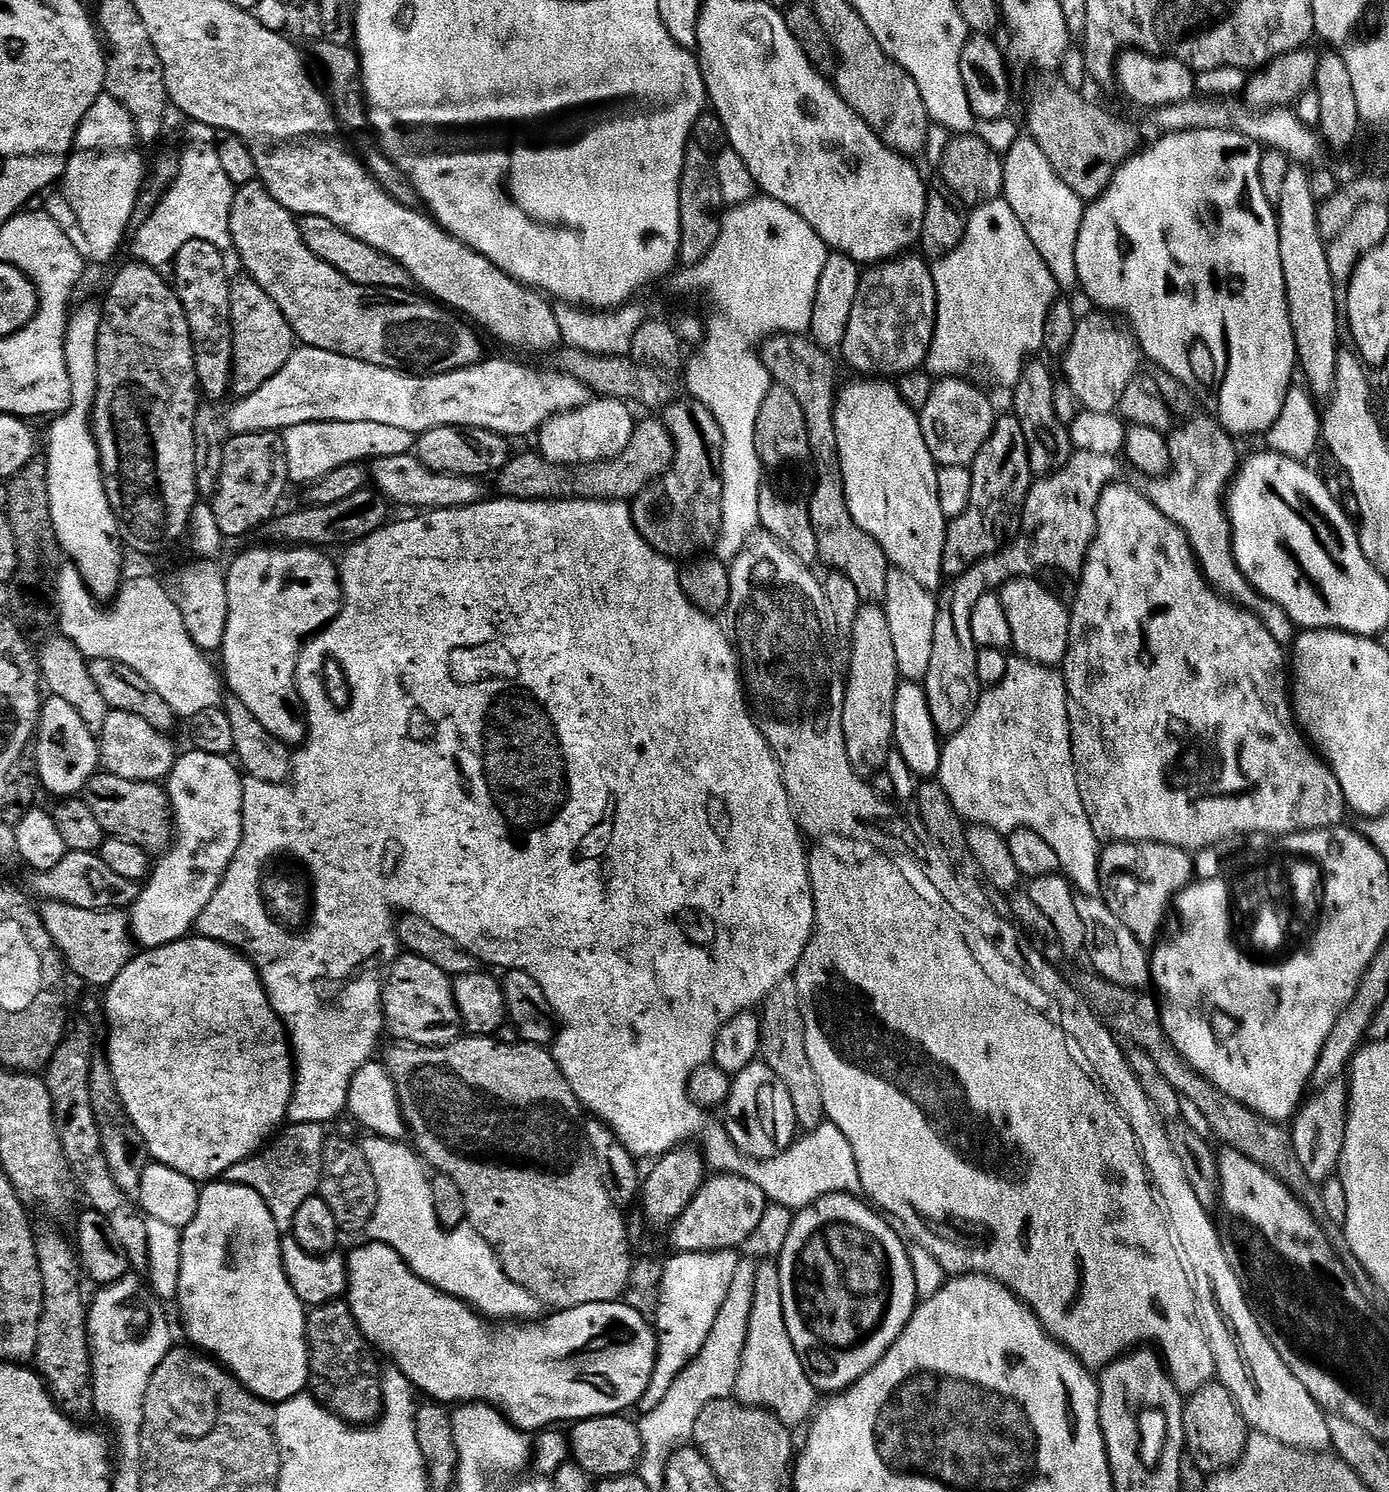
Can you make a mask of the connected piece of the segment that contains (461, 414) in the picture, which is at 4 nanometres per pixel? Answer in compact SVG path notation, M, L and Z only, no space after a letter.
M300 346L290 354L286 366L282 366L282 370L278 370L278 374L274 374L274 378L270 378L270 382L258 386L258 390L254 390L254 394L243 396L235 401L236 405L229 410L228 416L226 412L226 428L229 433L237 432L240 435L237 437L252 438L257 434L280 434L290 426L302 426L310 422L378 422L382 426L398 426L398 430L406 430L410 434L419 434L431 428L481 428L482 430L497 432L509 438L528 436L531 432L532 435L539 433L540 428L551 416L578 410L582 406L586 406L588 401L593 399L594 396L591 390L586 386L582 386L582 382L578 382L578 378L570 378L570 374L566 374L565 372L547 371L539 372L536 368L527 368L526 365L515 364L512 360L491 360L491 358L485 358L479 364L463 368L457 372L447 372L441 376L413 376L410 372L399 372L398 370L390 370L382 366L374 366L370 362L362 362L358 358L334 354L330 350L318 350L317 348Z

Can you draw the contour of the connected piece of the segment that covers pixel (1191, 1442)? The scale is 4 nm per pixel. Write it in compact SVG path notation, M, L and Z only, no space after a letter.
M1213 1382L1187 1397L1184 1406L1184 1442L1187 1455L1207 1474L1229 1472L1244 1457L1250 1429L1242 1410L1224 1384Z

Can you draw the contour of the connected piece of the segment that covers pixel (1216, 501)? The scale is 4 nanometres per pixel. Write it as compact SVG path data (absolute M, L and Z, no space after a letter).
M1200 414L1186 421L1181 428L1168 436L1172 455L1172 470L1167 476L1147 481L1146 494L1170 522L1174 522L1188 536L1196 560L1204 571L1204 577L1219 596L1232 601L1247 612L1253 612L1270 630L1274 642L1282 646L1295 645L1298 626L1278 602L1266 598L1246 578L1236 561L1232 549L1232 521L1228 516L1226 497L1242 463L1236 453L1237 441L1232 433L1208 414Z

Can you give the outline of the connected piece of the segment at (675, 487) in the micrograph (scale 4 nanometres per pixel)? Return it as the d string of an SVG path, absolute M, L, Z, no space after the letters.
M677 398L663 409L664 425L672 431L676 442L676 457L672 467L642 494L631 501L632 514L636 518L636 528L662 555L680 562L683 556L695 557L715 549L716 539L722 526L722 494L724 475L720 472L724 457L724 431L714 418L714 414L702 402L691 398Z

